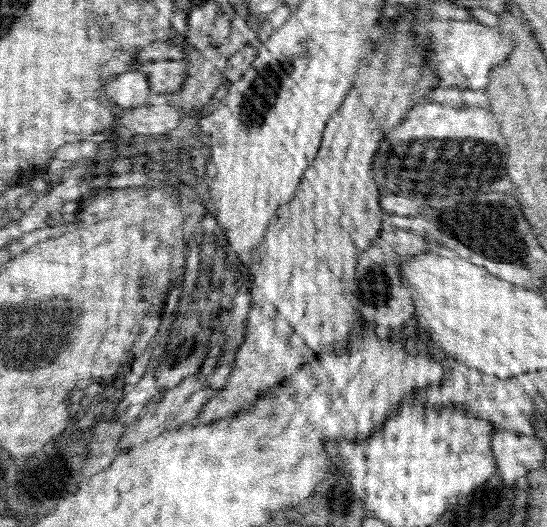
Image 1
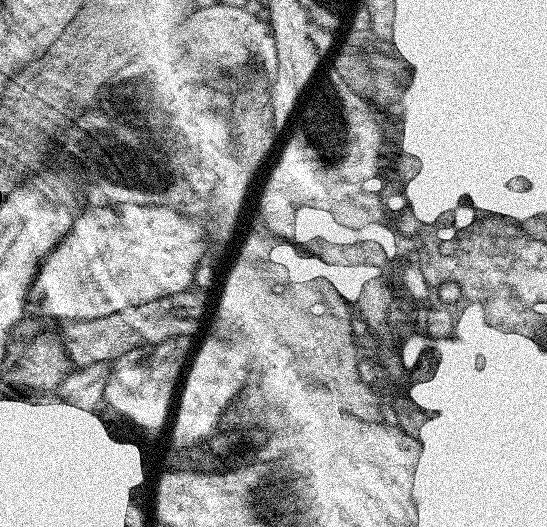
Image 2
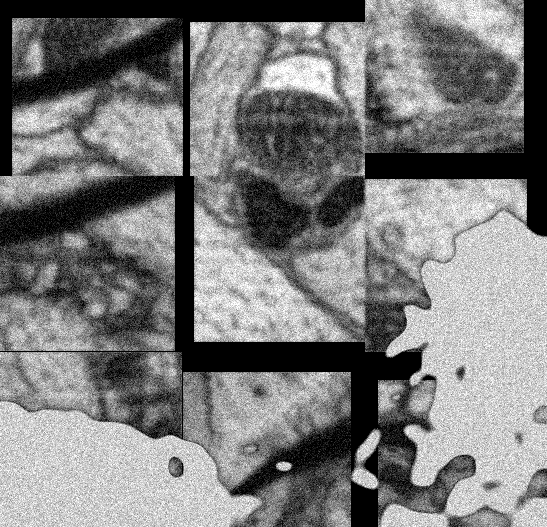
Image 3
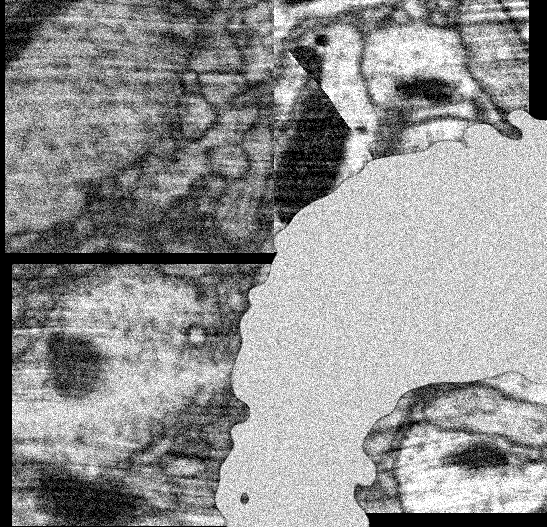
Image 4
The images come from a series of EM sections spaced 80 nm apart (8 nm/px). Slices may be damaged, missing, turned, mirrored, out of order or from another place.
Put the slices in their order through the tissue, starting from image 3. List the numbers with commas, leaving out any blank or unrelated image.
3, 1, 2, 4

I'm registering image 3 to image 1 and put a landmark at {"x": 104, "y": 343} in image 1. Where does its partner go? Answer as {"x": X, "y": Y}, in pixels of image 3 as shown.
{"x": 410, "y": 80}

